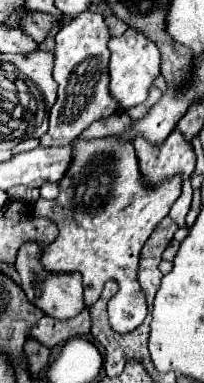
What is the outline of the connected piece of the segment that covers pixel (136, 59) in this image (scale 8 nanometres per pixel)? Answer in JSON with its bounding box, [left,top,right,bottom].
[109,33,159,111]

